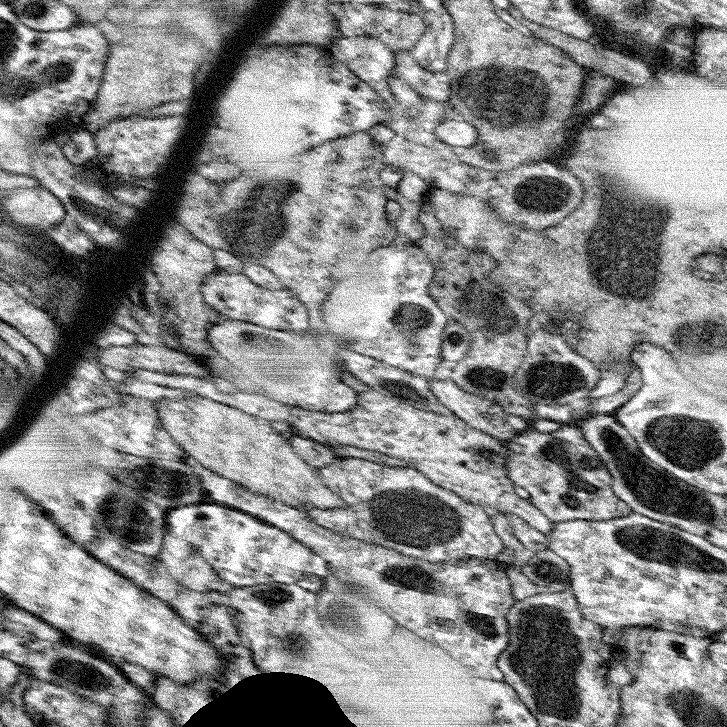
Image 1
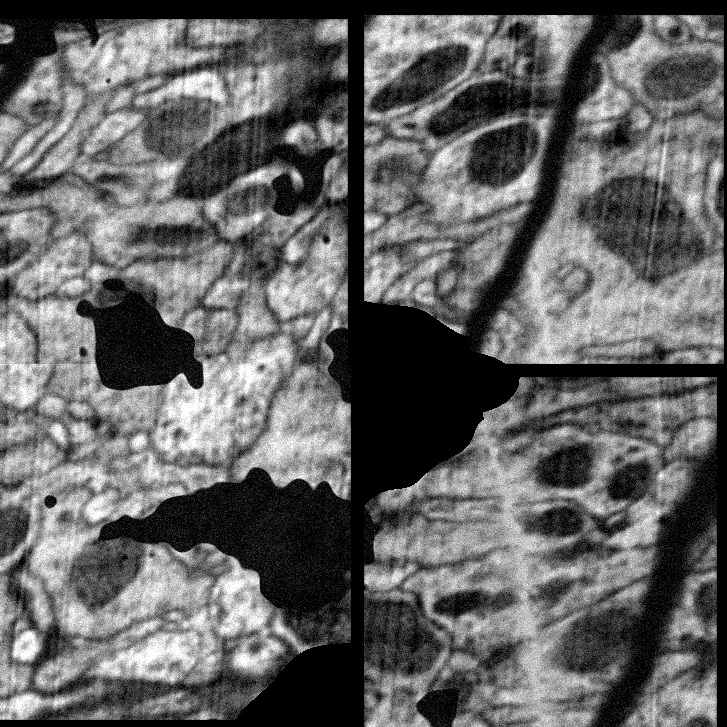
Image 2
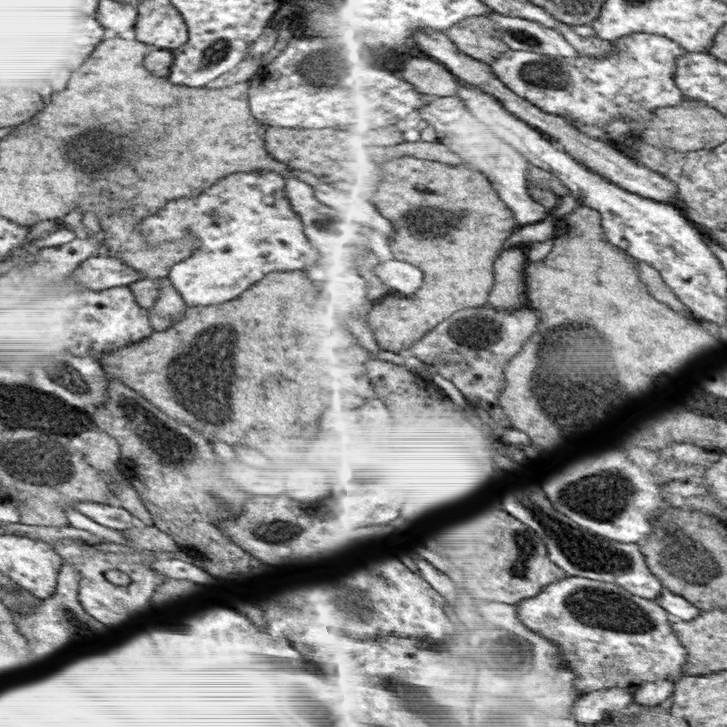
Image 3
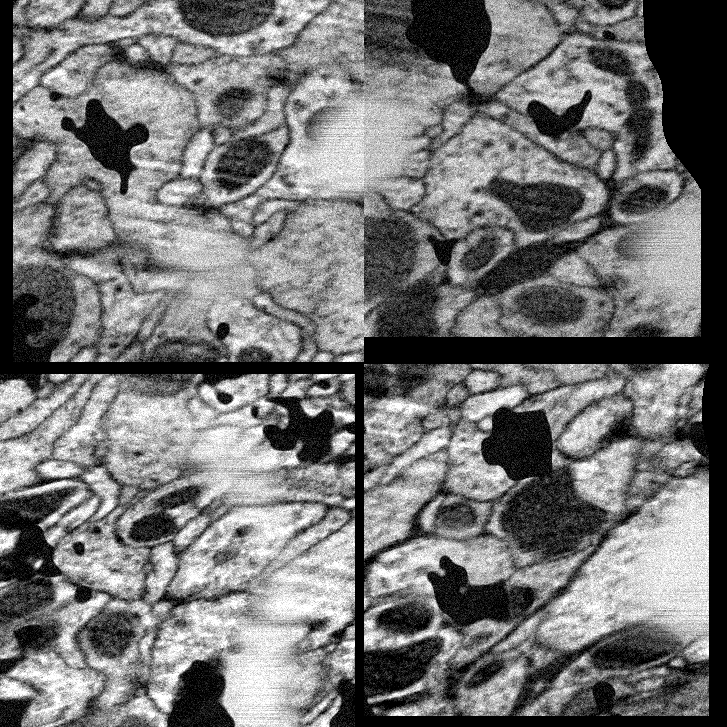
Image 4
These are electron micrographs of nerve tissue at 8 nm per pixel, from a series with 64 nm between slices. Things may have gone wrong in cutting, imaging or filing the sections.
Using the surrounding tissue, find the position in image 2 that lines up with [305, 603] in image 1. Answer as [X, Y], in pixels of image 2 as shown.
[600, 505]

